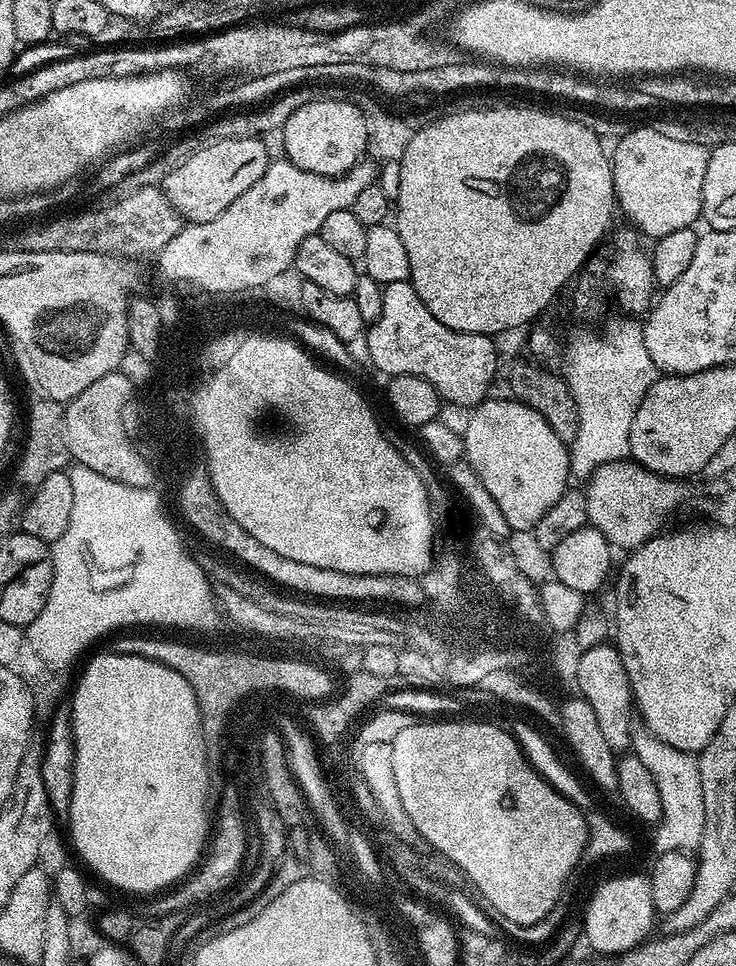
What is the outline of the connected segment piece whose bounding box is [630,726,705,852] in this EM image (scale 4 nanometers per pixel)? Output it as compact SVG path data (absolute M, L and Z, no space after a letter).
M643 726L633 727L631 735L631 755L637 756L642 762L642 766L646 766L646 770L650 770L650 774L654 778L654 786L658 786L658 798L662 798L662 819L654 828L657 849L660 852L699 849L705 808L702 806L702 782L698 775L696 756L662 742L662 738L658 738L650 729Z

